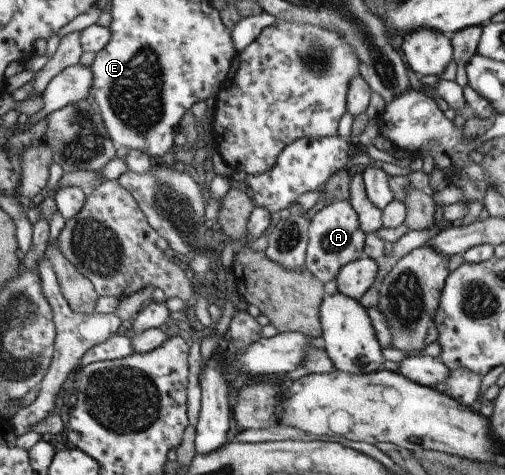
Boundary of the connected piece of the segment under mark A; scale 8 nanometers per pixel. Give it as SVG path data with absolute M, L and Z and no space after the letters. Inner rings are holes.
M332 201L324 205L309 220L302 268L323 283L334 279L341 266L363 256L364 235L358 227L356 213L348 201Z

